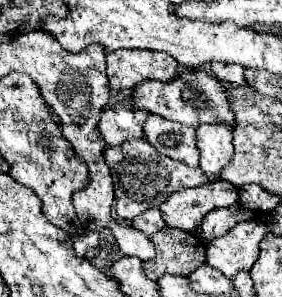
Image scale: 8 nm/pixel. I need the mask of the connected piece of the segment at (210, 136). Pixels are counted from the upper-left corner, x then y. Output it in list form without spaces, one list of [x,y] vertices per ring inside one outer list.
[[[200,124],[196,128],[200,168],[210,178],[208,182],[218,182],[220,170],[232,160],[232,130],[226,124]]]

